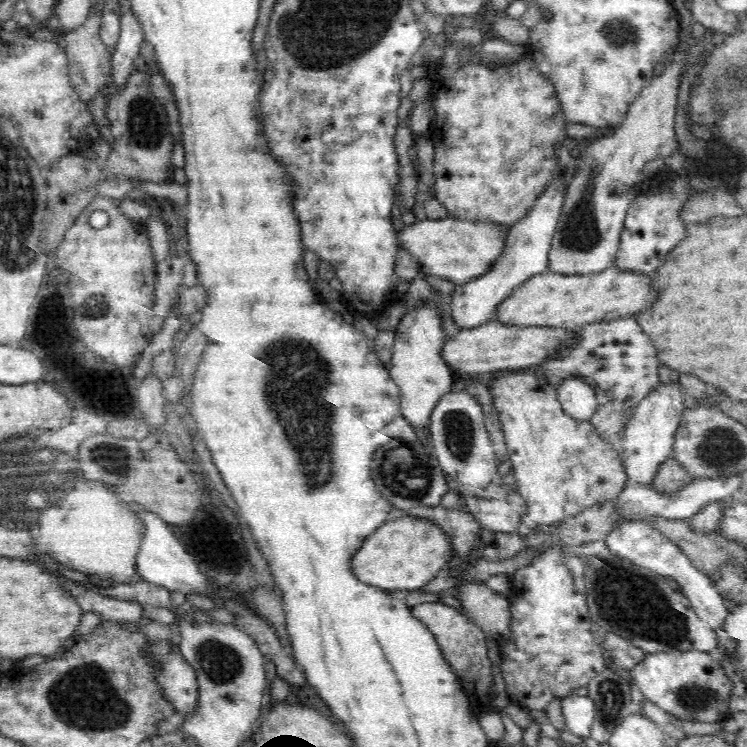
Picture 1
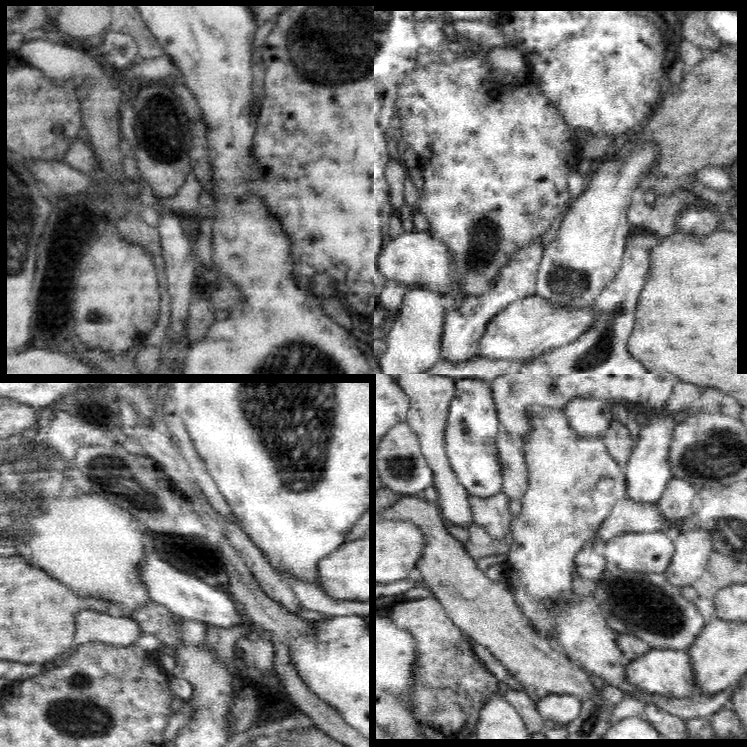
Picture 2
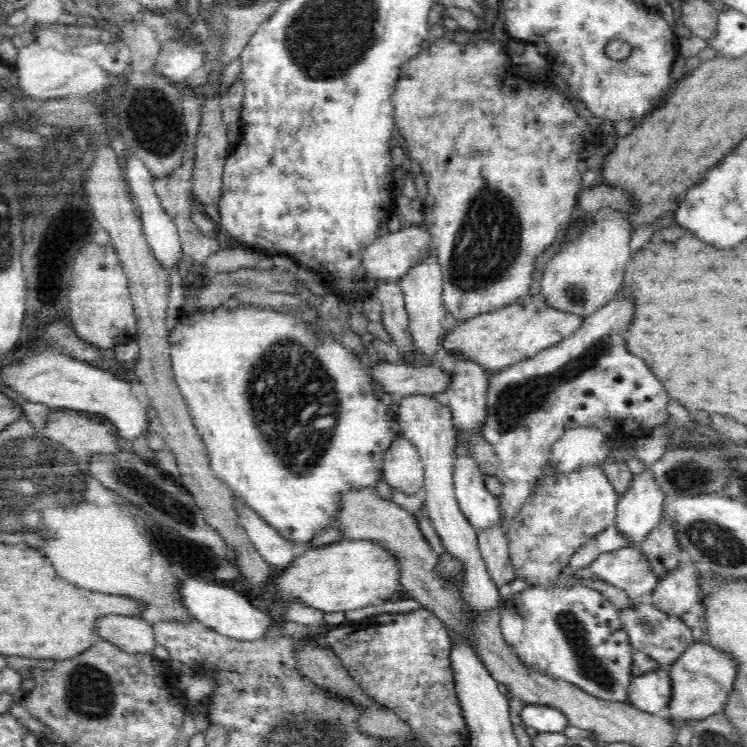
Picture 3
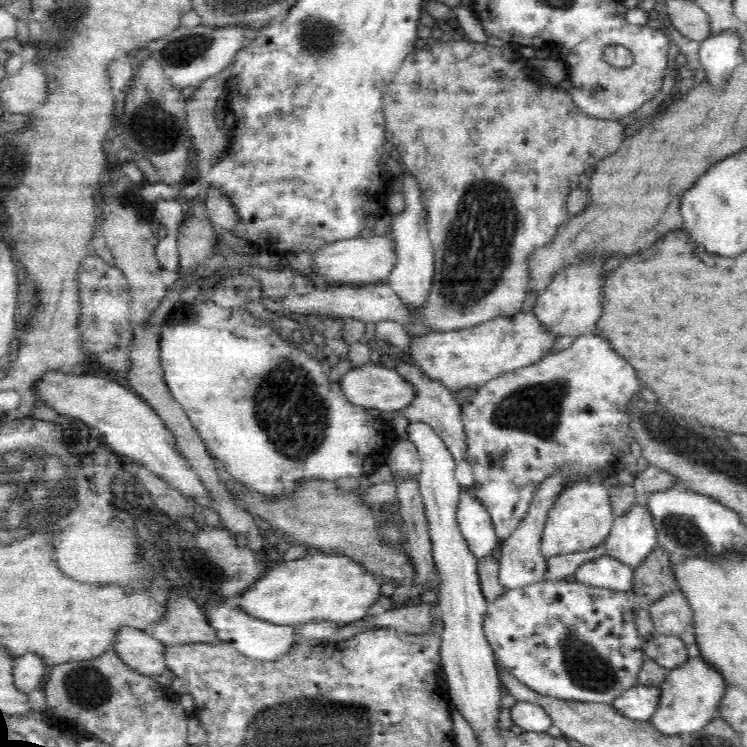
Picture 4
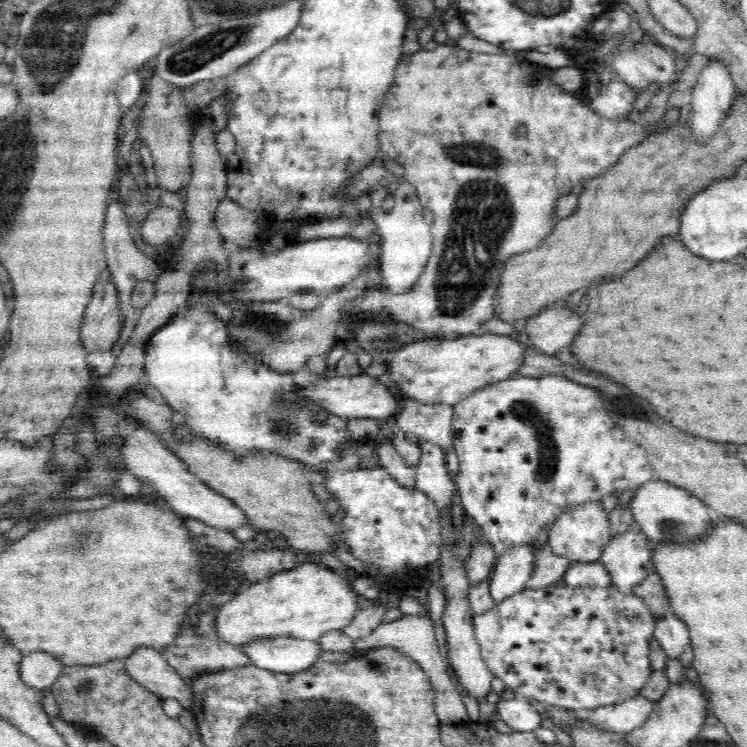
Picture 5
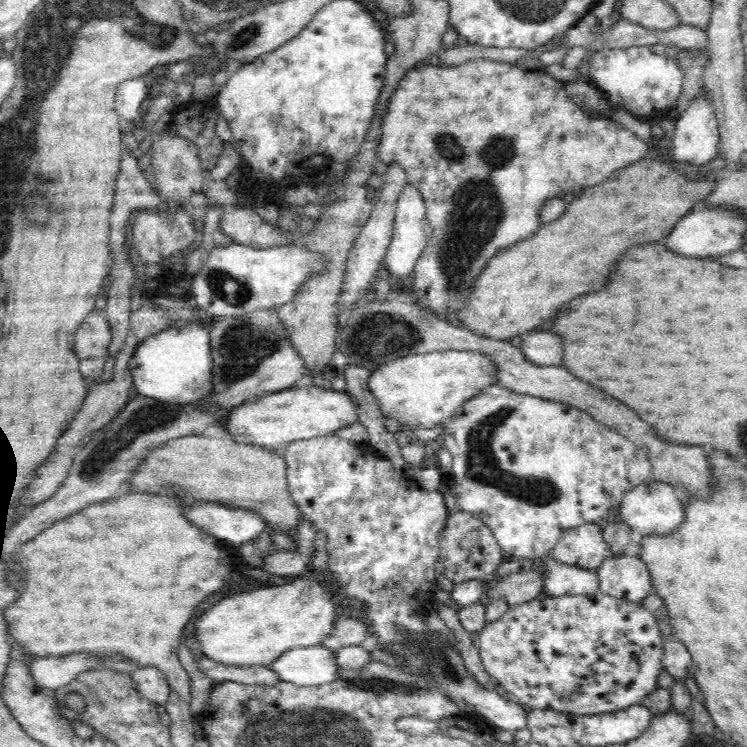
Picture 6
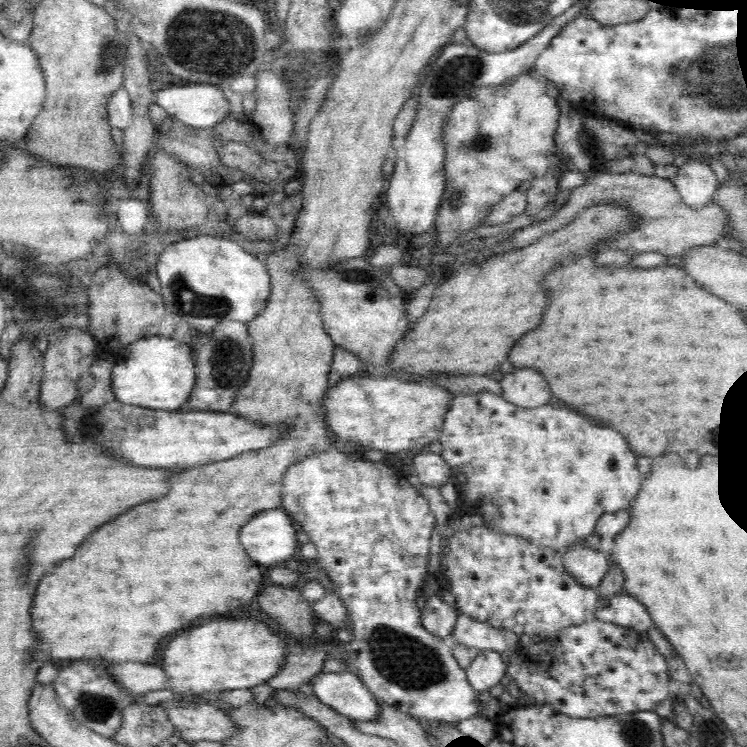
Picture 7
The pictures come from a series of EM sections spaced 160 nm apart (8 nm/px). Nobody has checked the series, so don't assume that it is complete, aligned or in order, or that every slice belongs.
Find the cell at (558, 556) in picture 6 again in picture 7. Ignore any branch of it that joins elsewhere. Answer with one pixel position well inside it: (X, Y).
(588, 567)

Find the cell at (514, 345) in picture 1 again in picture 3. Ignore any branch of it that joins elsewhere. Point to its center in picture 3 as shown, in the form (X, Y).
(402, 381)

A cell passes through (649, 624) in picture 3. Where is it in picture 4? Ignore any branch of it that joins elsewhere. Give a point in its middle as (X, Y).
(669, 652)

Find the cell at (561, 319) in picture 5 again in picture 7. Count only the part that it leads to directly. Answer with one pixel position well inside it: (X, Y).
(526, 389)

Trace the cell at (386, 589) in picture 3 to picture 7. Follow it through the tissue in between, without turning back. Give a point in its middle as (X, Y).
(237, 654)

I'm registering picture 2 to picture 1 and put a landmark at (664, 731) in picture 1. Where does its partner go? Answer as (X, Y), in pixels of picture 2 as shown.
(659, 719)

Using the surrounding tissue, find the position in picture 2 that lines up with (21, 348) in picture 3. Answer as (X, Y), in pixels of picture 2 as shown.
(27, 354)

